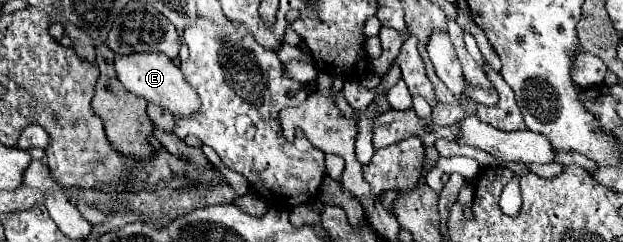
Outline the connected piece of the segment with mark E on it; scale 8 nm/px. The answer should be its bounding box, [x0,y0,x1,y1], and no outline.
[115,53,199,115]

